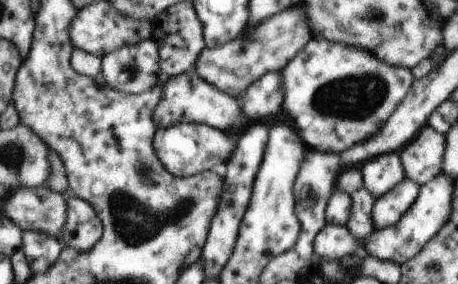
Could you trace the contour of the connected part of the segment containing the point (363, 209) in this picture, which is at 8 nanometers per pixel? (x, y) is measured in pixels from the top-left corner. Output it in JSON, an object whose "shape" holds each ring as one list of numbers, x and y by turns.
{"shape":[[363,187,349,194,351,198,350,215,346,229,354,236,357,242,362,243,373,230,371,207,375,201,371,193]]}

